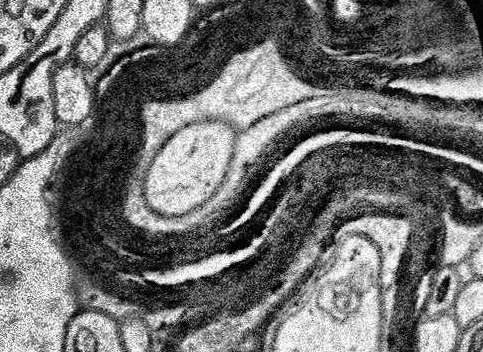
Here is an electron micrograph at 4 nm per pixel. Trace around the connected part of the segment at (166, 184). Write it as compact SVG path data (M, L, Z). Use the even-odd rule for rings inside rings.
M219 119L196 121L192 125L184 125L164 141L160 151L152 160L152 165L146 169L146 180L143 183L143 195L148 205L158 214L176 215L196 210L208 197L216 193L220 183L225 180L229 161L232 159L233 147L236 140L235 128Z

